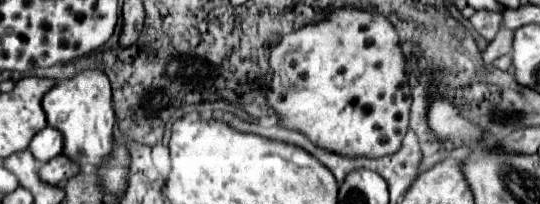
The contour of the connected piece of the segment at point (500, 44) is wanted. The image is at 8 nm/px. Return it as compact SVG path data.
M506 28L500 30L498 36L496 36L496 38L488 44L488 48L484 50L484 60L486 60L486 64L492 64L496 58L510 54L510 52L512 52L512 40L514 40L514 32L506 32Z

